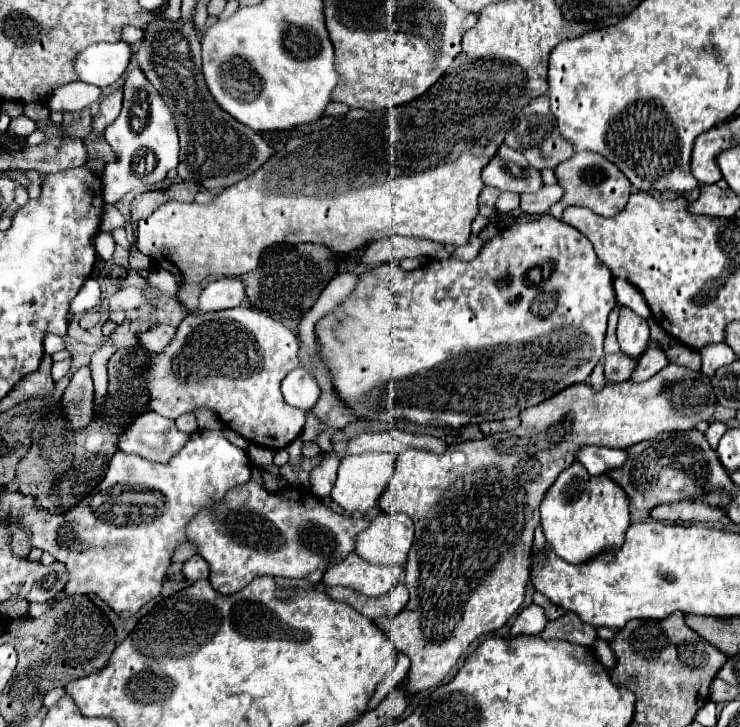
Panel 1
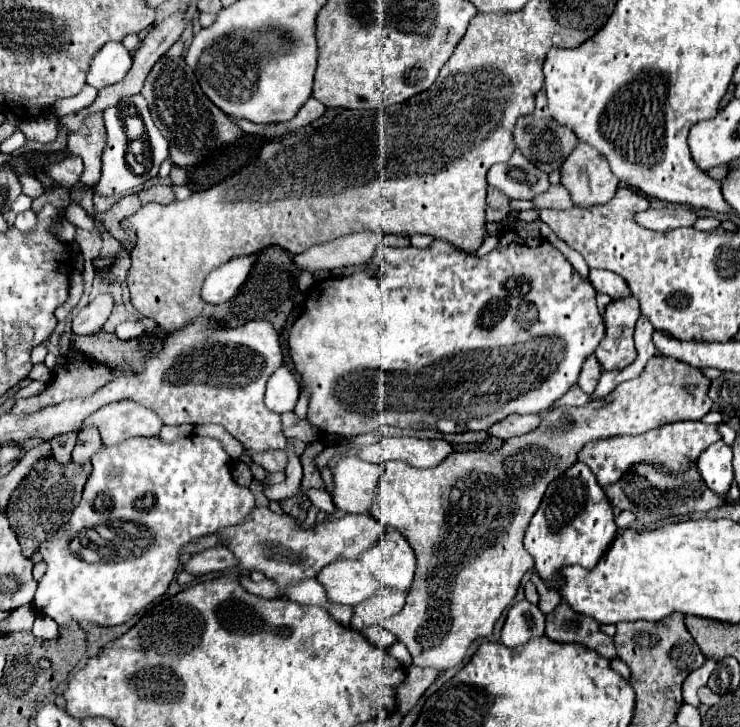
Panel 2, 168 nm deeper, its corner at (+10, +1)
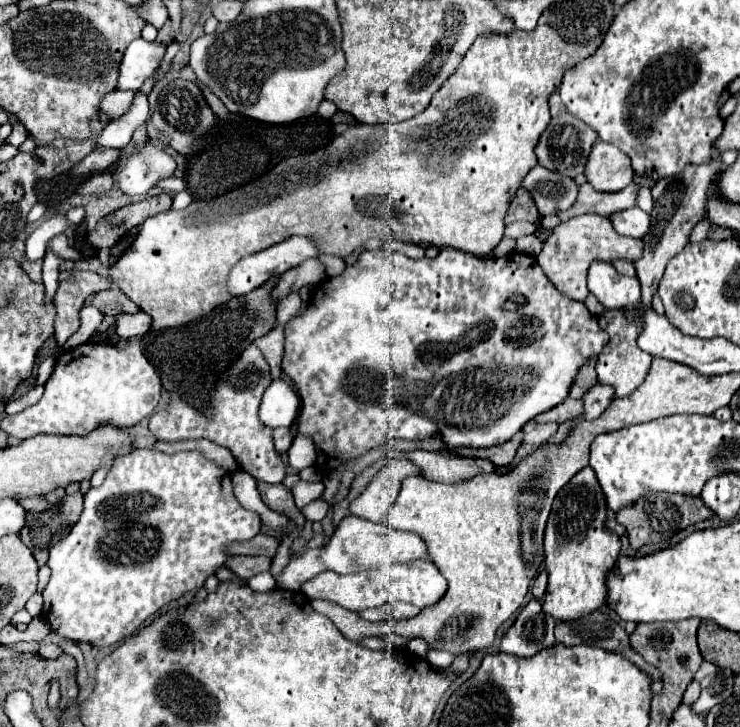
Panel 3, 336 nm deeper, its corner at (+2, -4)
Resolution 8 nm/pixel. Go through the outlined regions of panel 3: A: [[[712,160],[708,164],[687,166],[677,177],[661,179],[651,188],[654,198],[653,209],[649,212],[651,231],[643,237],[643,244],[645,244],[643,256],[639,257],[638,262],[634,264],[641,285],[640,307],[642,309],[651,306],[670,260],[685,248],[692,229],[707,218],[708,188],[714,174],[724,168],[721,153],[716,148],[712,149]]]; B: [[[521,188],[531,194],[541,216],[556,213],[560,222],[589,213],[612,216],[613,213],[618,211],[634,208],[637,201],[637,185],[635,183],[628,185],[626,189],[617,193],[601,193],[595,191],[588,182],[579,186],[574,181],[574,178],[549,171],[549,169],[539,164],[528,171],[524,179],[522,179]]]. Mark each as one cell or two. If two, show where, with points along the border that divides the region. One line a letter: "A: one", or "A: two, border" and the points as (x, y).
A: one
B: two, border (579, 186), (576, 199), (568, 208), (557, 213)

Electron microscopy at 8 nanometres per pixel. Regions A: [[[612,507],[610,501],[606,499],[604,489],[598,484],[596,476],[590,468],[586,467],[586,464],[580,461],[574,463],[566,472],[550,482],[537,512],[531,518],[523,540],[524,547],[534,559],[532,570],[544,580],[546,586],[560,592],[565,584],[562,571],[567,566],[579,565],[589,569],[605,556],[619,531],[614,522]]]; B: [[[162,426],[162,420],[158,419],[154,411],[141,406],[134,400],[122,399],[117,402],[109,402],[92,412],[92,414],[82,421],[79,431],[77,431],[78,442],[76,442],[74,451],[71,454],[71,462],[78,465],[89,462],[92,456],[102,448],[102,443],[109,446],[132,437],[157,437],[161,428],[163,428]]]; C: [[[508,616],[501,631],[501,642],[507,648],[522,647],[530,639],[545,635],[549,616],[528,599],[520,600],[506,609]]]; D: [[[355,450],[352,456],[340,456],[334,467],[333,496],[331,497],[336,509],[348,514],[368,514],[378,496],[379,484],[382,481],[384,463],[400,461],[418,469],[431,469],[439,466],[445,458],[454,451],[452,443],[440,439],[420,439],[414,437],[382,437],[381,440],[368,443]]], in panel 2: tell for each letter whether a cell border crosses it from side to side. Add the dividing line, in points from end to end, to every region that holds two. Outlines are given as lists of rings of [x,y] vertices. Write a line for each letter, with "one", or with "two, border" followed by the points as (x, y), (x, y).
A: one
B: two, border (79, 429), (90, 426), (94, 427), (103, 442)
C: one
D: two, border (355, 452), (361, 459), (383, 465)

